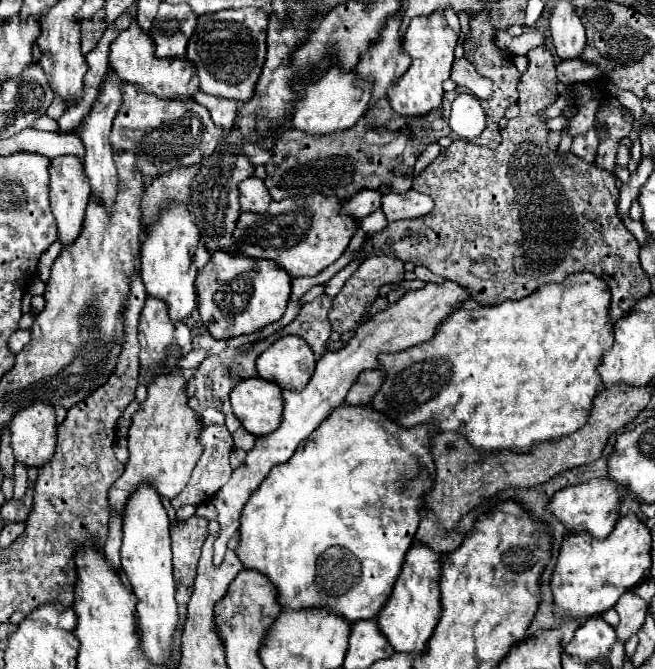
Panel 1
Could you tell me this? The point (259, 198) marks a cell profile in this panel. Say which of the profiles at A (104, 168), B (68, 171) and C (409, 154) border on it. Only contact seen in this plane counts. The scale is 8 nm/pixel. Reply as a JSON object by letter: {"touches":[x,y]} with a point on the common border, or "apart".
{"A":"apart","B":"apart","C":{"touches":[267,189]}}

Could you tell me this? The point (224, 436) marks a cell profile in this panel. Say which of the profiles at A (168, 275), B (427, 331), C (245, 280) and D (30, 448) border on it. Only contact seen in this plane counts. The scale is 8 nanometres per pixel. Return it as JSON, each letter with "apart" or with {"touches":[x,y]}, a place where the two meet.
{"A":"apart","B":{"touches":[221,486]},"C":"apart","D":"apart"}

